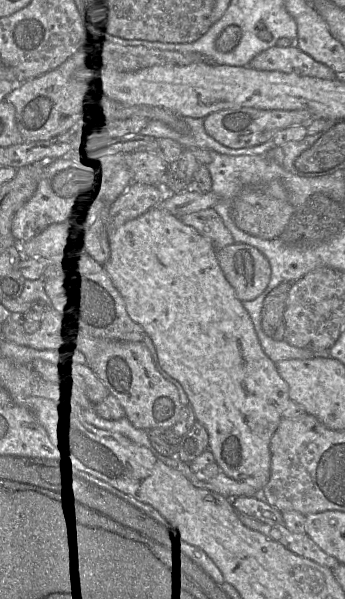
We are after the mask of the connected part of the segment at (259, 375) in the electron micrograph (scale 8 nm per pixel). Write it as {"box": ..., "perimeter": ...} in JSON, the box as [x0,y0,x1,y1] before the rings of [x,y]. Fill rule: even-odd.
{"box":[103,206,290,491],"perimeter":[[[159,206],[149,209],[144,214],[126,222],[113,233],[110,233],[108,235],[108,242],[110,257],[103,267],[110,276],[114,286],[122,295],[130,318],[141,325],[153,341],[162,369],[178,380],[183,386],[197,421],[208,431],[210,439],[209,450],[213,453],[215,462],[219,465],[222,472],[230,478],[250,485],[257,491],[261,491],[270,478],[270,441],[283,419],[282,413],[290,401],[289,386],[278,373],[277,364],[262,349],[250,315],[244,308],[242,301],[237,298],[235,290],[225,278],[219,265],[217,250],[212,242],[202,236],[196,229],[186,225],[180,218]]]}

